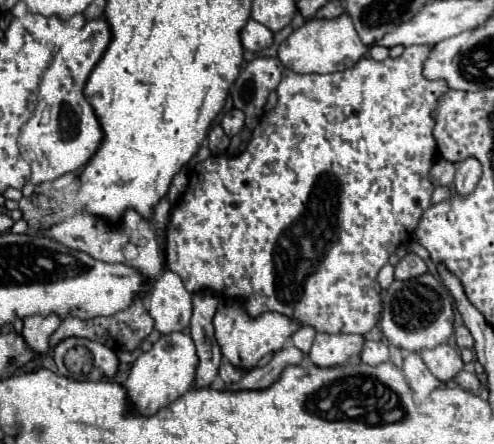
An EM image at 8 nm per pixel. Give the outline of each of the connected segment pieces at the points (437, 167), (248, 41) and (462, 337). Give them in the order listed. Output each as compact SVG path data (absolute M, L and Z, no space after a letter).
M438 160L430 168L430 182L434 186L450 186L454 180L454 172L456 172L456 164L450 164L446 160Z
M250 18L240 32L240 40L242 40L242 46L246 50L258 52L258 50L268 48L272 44L272 32L266 26L262 26L260 22Z
M458 326L454 334L456 334L456 344L458 344L458 348L470 348L470 350L472 350L474 340L472 340L472 334L468 332L466 326Z

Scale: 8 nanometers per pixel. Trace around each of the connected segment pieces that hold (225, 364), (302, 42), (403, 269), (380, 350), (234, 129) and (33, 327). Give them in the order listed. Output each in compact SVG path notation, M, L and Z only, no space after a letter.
M222 358L222 364L220 364L220 378L224 380L224 384L234 384L234 380L240 380L242 378L242 370L236 370L226 358Z
M342 14L338 20L308 20L304 26L294 30L280 46L278 46L278 60L298 74L332 74L344 72L352 68L364 54L369 53L376 61L382 61L389 56L389 49L382 46L367 48L358 40L354 32L354 24L350 16Z
M406 254L398 264L396 264L396 272L394 272L394 278L396 280L408 280L408 278L414 278L414 276L420 276L428 272L426 268L426 262L416 256L416 254Z
M366 342L364 348L362 348L362 356L360 356L360 360L362 360L364 364L370 364L370 366L388 362L388 358L390 358L388 348L386 348L386 344L382 344L382 342Z
M238 110L226 112L222 118L222 128L224 128L228 138L236 136L244 128L244 112L238 112Z
M48 314L48 316L28 316L24 318L24 330L22 336L26 340L26 344L30 348L34 348L36 352L40 352L42 356L50 354L50 346L48 346L48 336L60 326L60 316L58 314Z

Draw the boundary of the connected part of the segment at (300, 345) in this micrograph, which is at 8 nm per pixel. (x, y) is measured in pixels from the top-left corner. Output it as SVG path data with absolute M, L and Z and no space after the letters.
M302 326L302 328L292 335L294 346L304 354L304 358L308 358L314 336L316 336L316 331L312 330L312 328L306 328L306 326Z

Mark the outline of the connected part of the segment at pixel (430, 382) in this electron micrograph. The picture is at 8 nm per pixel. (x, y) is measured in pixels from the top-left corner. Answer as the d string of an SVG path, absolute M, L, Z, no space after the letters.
M410 352L404 358L402 372L404 372L416 400L424 400L434 388L440 386L440 380L436 376L432 376L432 372L426 368L426 364L422 362L418 352Z

